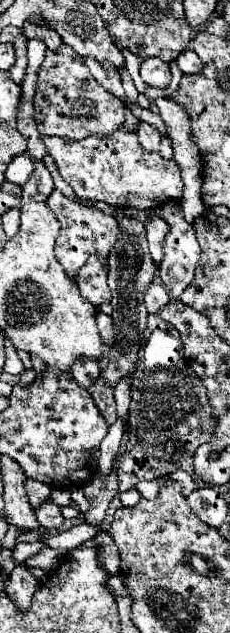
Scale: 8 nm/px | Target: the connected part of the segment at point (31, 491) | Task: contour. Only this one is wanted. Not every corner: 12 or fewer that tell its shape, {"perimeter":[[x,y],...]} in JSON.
{"perimeter":[[27,479],[27,497],[33,509],[51,499],[51,487]]}

